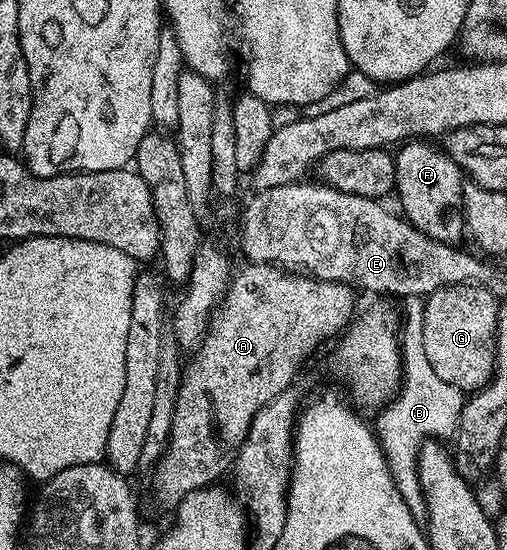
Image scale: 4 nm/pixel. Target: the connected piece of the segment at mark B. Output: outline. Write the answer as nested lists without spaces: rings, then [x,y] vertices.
[[[422,297],[405,298],[402,306],[400,351],[402,352],[403,378],[395,397],[379,412],[376,434],[383,448],[391,477],[405,500],[415,522],[427,528],[429,511],[422,491],[417,455],[427,440],[448,439],[455,436],[464,406],[463,390],[439,378],[426,356],[423,342],[424,301]]]

